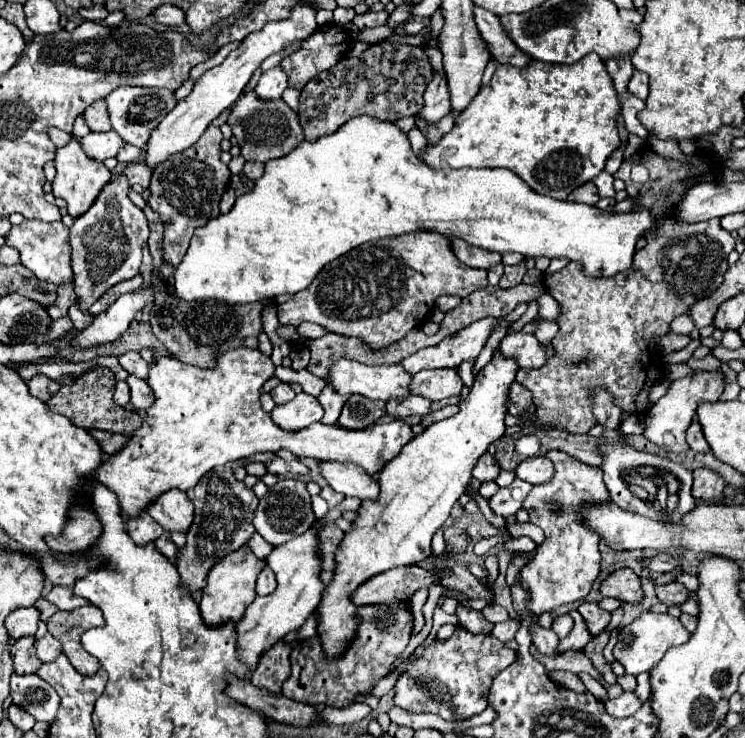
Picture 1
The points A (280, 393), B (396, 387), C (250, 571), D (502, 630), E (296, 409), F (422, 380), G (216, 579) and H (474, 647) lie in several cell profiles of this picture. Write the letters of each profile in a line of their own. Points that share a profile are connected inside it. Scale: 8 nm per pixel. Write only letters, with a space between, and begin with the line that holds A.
A
B
C G
D
E
F
H

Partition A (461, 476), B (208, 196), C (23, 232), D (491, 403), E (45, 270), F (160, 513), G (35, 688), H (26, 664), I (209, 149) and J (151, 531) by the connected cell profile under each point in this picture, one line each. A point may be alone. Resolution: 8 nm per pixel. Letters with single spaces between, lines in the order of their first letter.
A D
B I
C E
F
G
H
J

